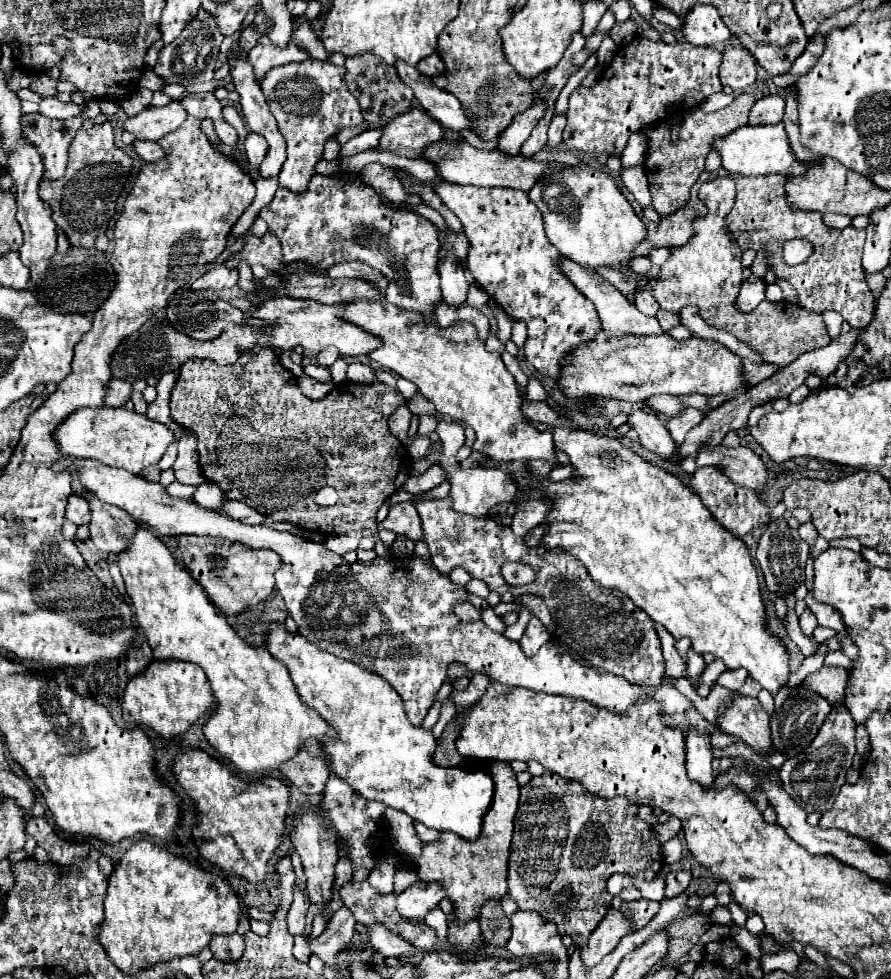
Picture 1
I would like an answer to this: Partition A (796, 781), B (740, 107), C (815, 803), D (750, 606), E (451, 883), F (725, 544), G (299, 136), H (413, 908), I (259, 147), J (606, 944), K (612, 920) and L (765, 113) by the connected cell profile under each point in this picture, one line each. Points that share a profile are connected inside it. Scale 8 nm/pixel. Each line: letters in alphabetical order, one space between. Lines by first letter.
A C
B
D F
E
G
H
I
J K
L

